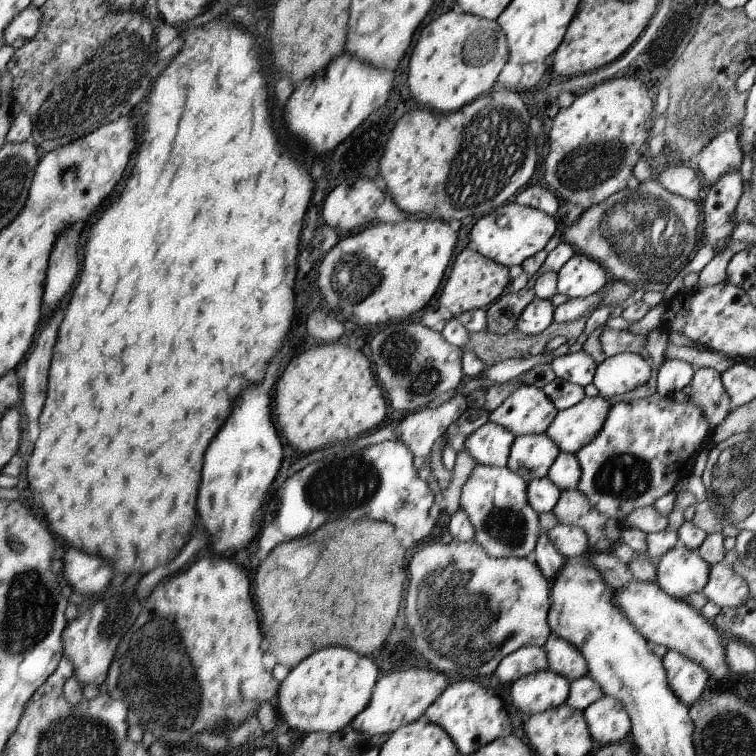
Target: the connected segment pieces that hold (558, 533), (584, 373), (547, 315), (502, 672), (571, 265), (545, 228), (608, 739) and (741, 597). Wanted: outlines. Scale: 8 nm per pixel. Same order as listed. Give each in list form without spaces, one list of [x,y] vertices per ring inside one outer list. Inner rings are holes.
[[[559,522],[558,526],[548,531],[548,538],[567,559],[577,559],[590,552],[586,531],[576,525]]]
[[[584,350],[554,357],[550,366],[557,378],[579,384],[583,387],[593,382],[597,369],[597,364],[592,359],[592,356]]]
[[[532,298],[532,302],[524,308],[517,322],[517,330],[526,336],[540,334],[554,321],[554,309],[551,299]]]
[[[544,646],[520,647],[500,661],[496,676],[510,686],[522,676],[547,668],[548,656]]]
[[[576,252],[557,272],[557,290],[569,299],[586,298],[604,287],[609,275],[605,268],[583,253]]]
[[[507,202],[476,221],[472,232],[470,232],[468,248],[472,248],[482,256],[510,268],[516,264],[522,264],[527,258],[540,252],[557,234],[556,226],[560,225],[547,212]]]
[[[604,695],[583,710],[588,730],[597,747],[622,742],[631,734],[632,722],[624,705]]]
[[[718,563],[711,566],[708,584],[703,588],[704,596],[721,608],[740,608],[748,602],[750,588],[745,578],[730,566]]]

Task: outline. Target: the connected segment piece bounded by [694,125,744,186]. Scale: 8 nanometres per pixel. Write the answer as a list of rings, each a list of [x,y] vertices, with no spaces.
[[[740,125],[721,133],[702,149],[694,166],[704,183],[718,184],[726,172],[740,170],[744,154],[738,138]]]

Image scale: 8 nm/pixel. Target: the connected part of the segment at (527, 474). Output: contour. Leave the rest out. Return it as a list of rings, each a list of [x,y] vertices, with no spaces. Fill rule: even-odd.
[[[546,433],[520,435],[512,443],[507,467],[527,483],[546,477],[560,450]]]

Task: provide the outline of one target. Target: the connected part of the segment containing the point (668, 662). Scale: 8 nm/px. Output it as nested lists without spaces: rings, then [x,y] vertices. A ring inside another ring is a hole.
[[[671,649],[663,656],[662,662],[670,690],[682,704],[690,708],[701,698],[710,674],[690,658]]]

